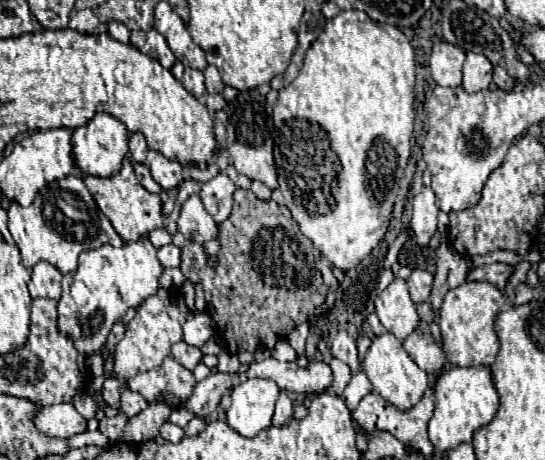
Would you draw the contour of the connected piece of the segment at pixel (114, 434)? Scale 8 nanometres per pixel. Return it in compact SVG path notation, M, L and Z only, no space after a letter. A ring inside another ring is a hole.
M118 412L118 416L114 416L114 418L102 418L98 430L100 430L110 442L118 442L118 440L122 438L122 430L124 430L124 426L126 426L126 420L128 420L128 418Z

